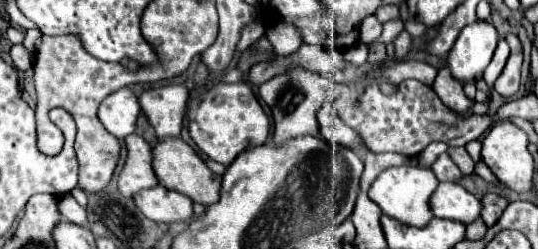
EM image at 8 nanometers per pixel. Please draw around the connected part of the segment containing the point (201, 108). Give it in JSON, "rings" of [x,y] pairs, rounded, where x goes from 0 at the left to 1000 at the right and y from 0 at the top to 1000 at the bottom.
{"rings":[[[403,333],[351,422],[351,542],[385,631],[422,671],[448,606],[496,558],[500,470],[459,333]]]}

